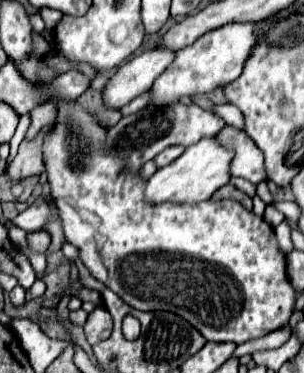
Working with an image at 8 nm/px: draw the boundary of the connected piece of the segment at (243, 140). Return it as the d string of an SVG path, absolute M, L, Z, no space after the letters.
M226 125L222 129L222 133L218 135L218 139L222 141L222 145L230 147L232 151L236 151L234 161L230 165L230 171L232 171L234 177L248 179L254 185L266 181L264 157L262 157L262 153L258 151L258 147L254 145L254 141L246 133L236 131L234 127Z

